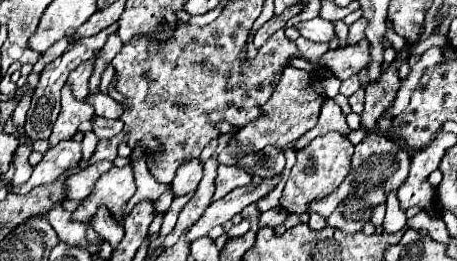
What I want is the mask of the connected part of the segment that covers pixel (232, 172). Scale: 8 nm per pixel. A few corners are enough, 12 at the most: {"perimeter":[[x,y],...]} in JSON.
{"perimeter":[[218,165],[214,199],[252,183],[238,167]]}

